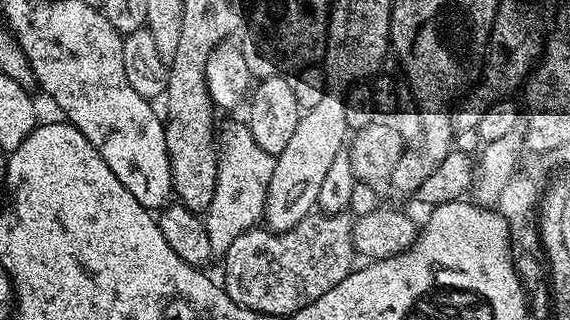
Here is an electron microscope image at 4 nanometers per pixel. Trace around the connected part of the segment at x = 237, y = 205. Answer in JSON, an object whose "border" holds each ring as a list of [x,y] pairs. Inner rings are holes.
{"border":[[[245,121],[230,122],[223,134],[221,131],[216,192],[212,192],[212,204],[204,212],[208,241],[215,256],[225,256],[236,236],[255,229],[263,221],[262,213],[268,196],[268,184],[272,184],[274,160],[275,155],[264,152],[264,148],[252,140]]]}

